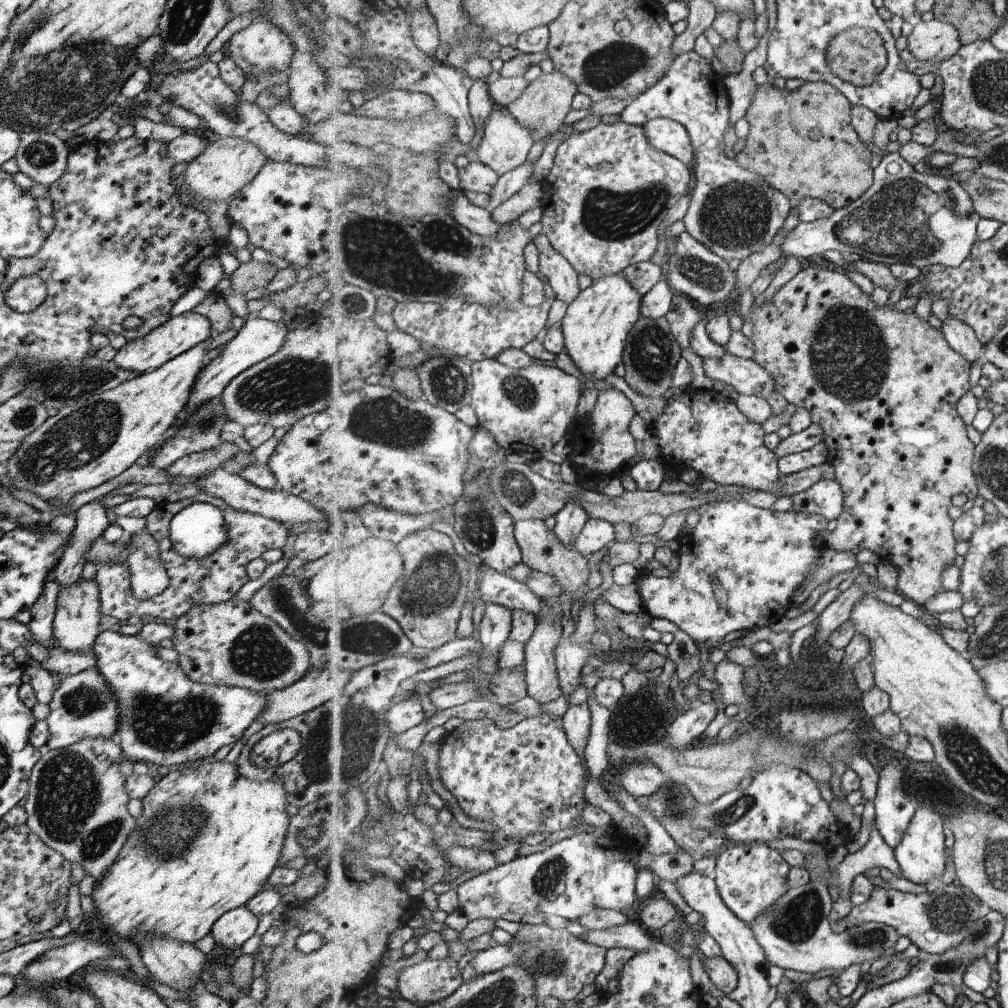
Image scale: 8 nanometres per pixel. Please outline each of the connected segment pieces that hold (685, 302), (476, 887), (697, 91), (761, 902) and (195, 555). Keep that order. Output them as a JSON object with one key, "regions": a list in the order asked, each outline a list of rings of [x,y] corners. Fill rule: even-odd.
{"regions":[[[[675,292],[671,308],[663,317],[670,322],[674,337],[679,341],[682,348],[688,346],[691,348],[693,328],[702,319],[691,303],[691,298],[688,299],[686,295]]],[[[587,803],[587,810],[601,814],[603,827],[589,833],[577,833],[563,839],[540,853],[527,857],[517,856],[493,870],[473,877],[457,887],[460,911],[470,921],[499,919],[509,912],[531,914],[535,908],[563,916],[567,920],[581,920],[594,908],[604,908],[630,913],[637,902],[637,876],[639,870],[627,860],[627,851],[639,850],[641,844],[626,831],[616,831],[611,825],[612,816],[594,804]],[[611,839],[611,846],[606,845]]],[[[693,49],[679,55],[666,75],[629,103],[629,106],[623,110],[621,117],[623,121],[639,126],[643,126],[648,120],[659,117],[669,117],[685,125],[694,146],[692,165],[694,182],[691,188],[690,205],[683,220],[685,230],[699,242],[707,245],[713,252],[722,256],[727,262],[731,262],[735,258],[739,258],[741,262],[745,258],[749,258],[753,252],[765,250],[773,242],[773,238],[783,230],[785,220],[789,218],[789,212],[793,206],[790,197],[771,186],[766,178],[739,164],[735,158],[727,158],[724,155],[723,134],[730,127],[729,122],[731,122],[729,103],[730,96],[724,83],[724,76],[718,75],[713,70],[711,62]]],[[[763,841],[731,843],[716,859],[715,879],[725,904],[747,924],[780,901],[790,890],[791,865],[783,853]]],[[[192,503],[171,517],[168,539],[178,555],[199,560],[226,543],[222,520],[216,506]]]]}

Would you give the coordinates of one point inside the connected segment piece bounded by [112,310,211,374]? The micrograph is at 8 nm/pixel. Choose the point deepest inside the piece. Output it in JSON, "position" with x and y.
{"position":[177,334]}

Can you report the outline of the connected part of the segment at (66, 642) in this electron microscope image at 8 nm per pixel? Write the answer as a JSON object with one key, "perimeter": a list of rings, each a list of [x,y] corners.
{"perimeter":[[[79,577],[74,583],[63,587],[56,594],[55,612],[52,618],[52,636],[54,644],[64,651],[91,651],[99,634],[98,586],[94,579]]]}

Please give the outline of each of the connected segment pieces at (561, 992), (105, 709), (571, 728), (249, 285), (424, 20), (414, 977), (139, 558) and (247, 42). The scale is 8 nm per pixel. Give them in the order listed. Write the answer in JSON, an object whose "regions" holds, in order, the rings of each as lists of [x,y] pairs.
{"regions":[[[[527,923],[523,924],[514,938],[515,941],[523,943],[526,948],[526,952],[517,963],[527,967],[536,978],[536,991],[541,1006],[549,996],[557,998],[560,1002],[577,1001],[577,996],[587,984],[596,983],[596,978],[606,963],[608,953],[606,948],[589,944],[565,929],[553,929],[545,924]]],[[[95,667],[61,677],[46,705],[49,712],[44,721],[48,728],[48,739],[42,753],[69,746],[81,739],[115,739],[119,724],[118,704],[106,680]]],[[[587,703],[571,705],[563,715],[564,728],[570,743],[583,758],[587,740],[591,740],[591,710]]],[[[250,260],[237,264],[230,275],[230,288],[233,292],[245,294],[248,290],[265,287],[275,276],[277,269],[269,262]]],[[[409,11],[407,12],[409,18],[411,18],[412,35],[414,36],[415,44],[422,49],[424,53],[434,57],[440,40],[440,30],[436,23],[436,18],[428,11]]],[[[424,959],[407,967],[400,976],[397,991],[403,999],[419,1002],[421,1007],[441,1002],[450,997],[463,983],[463,974],[457,973],[457,962],[443,962],[439,959]]],[[[144,527],[133,533],[126,546],[126,563],[130,572],[132,595],[140,601],[157,596],[169,584],[166,570],[159,560],[157,541]]],[[[254,20],[246,28],[234,33],[227,41],[228,58],[241,68],[245,76],[263,71],[287,71],[294,53],[294,44],[279,27],[269,21]]]]}

